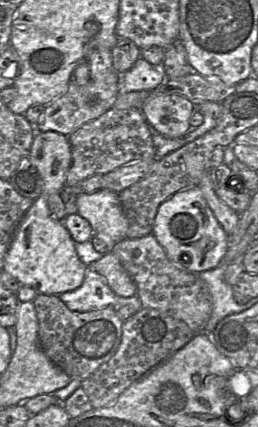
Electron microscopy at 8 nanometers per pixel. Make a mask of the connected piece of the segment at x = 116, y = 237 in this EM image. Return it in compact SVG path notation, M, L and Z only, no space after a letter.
M101 189L81 194L76 199L77 213L91 225L94 235L105 235L118 243L127 237L128 220L122 210L119 194Z

